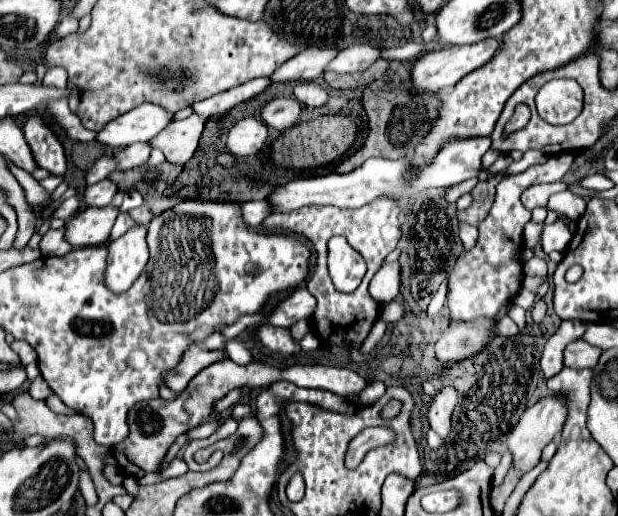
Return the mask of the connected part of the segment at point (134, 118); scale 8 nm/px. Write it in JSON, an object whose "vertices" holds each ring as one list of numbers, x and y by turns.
{"vertices":[[143,103,133,111,109,121,95,139,113,149,121,149,137,141,151,141,171,123,171,117,173,115,169,111,153,103]]}

